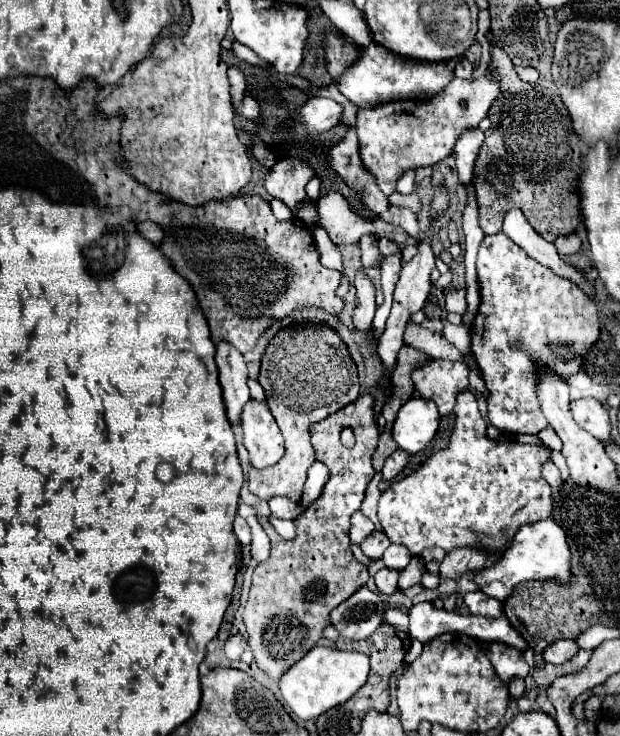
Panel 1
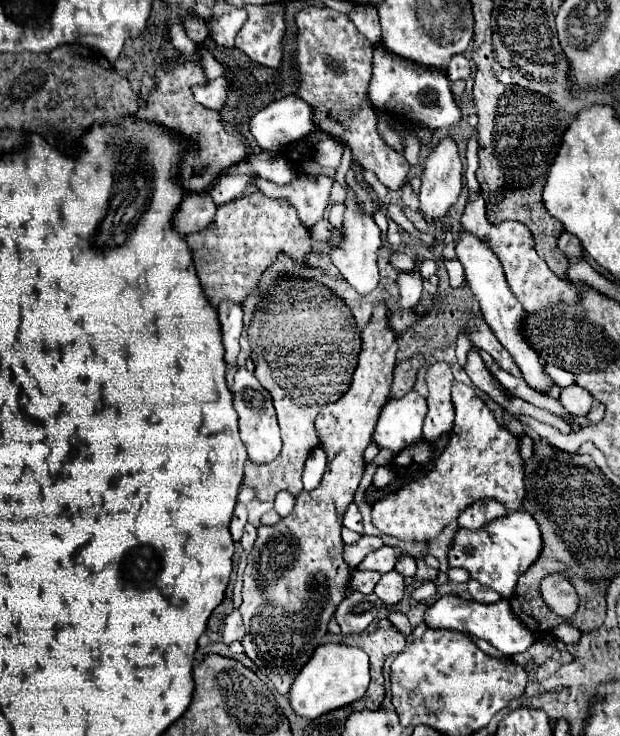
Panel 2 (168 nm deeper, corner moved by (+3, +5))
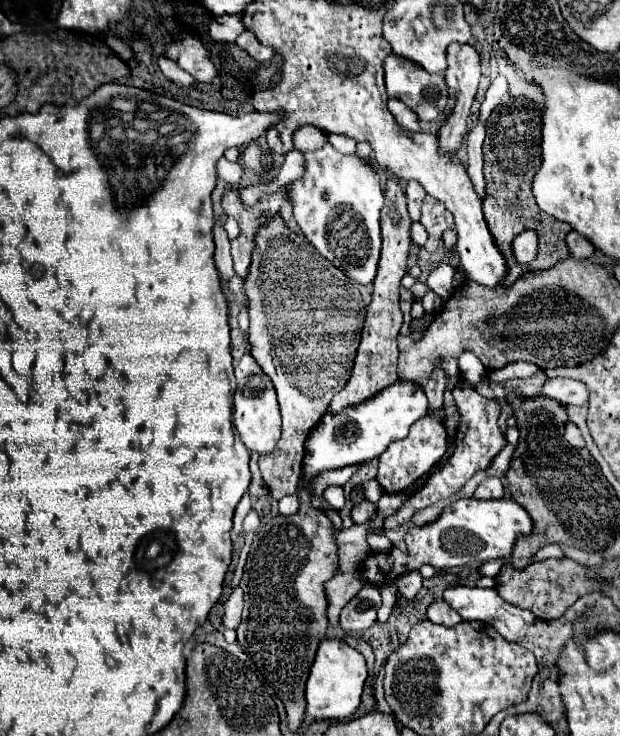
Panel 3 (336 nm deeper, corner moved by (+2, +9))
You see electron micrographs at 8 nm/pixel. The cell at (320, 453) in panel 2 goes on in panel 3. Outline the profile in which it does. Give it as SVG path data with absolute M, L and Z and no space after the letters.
M398 380L392 386L388 386L384 392L378 392L376 396L372 396L370 400L358 406L344 408L334 416L324 414L304 444L306 448L302 462L304 474L314 478L326 470L336 470L378 458L388 448L390 442L406 438L410 426L416 420L420 420L426 412L428 412L428 400L424 390L418 384Z

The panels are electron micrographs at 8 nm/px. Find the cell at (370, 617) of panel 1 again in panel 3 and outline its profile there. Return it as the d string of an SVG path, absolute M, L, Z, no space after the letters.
M366 584L340 614L340 626L344 630L366 630L376 622L376 612L380 608L380 592L374 584Z

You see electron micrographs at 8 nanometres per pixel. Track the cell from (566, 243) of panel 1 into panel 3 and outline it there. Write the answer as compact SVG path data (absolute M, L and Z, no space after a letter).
M574 230L566 236L566 246L568 246L570 256L574 256L574 258L590 258L594 252L594 246Z

